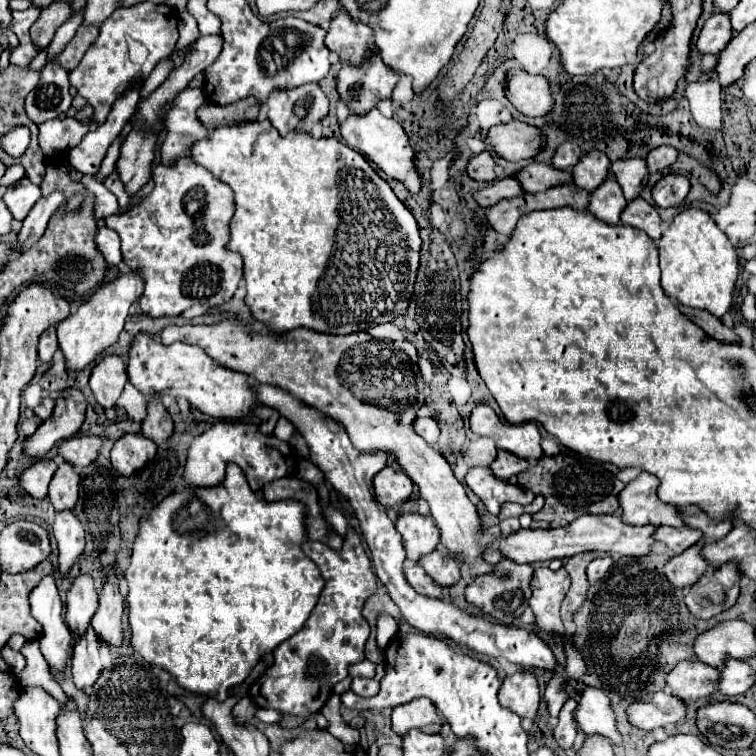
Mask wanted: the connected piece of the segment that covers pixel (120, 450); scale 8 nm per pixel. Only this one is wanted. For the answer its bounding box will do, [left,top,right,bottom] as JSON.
[111,434,157,476]

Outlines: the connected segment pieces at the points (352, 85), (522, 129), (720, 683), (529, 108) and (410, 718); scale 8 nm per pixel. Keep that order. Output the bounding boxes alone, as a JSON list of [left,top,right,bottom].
[[337,52,399,114],[487,120,541,162],[717,658,755,696],[503,68,553,116],[391,698,441,736]]

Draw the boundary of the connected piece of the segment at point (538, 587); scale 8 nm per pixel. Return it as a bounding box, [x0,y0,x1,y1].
[529,568,569,634]

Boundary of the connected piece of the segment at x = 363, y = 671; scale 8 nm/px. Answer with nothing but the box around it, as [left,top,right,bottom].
[349,660,375,678]

